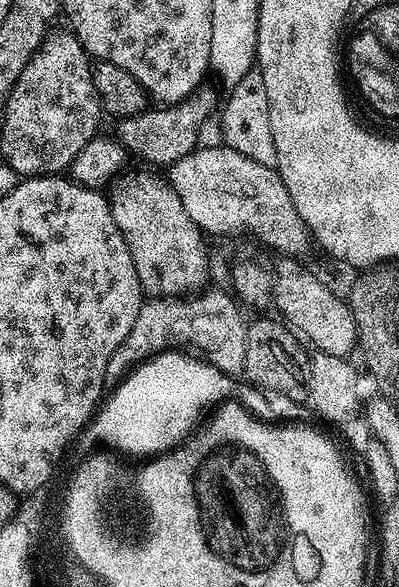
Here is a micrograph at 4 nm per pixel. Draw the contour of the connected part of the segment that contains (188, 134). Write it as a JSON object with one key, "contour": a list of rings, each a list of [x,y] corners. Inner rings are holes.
{"contour":[[[202,86],[195,89],[186,100],[181,100],[178,104],[171,104],[162,107],[161,112],[146,110],[140,112],[138,116],[122,116],[116,121],[117,133],[115,139],[118,144],[125,147],[126,153],[138,156],[141,160],[146,160],[146,165],[162,164],[168,166],[175,163],[179,158],[191,154],[198,147],[197,131],[208,122],[214,119],[219,108],[217,102],[217,92],[210,86]]]}

